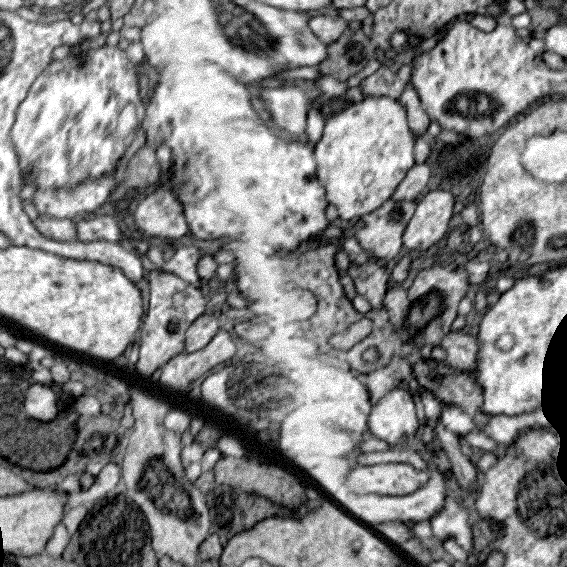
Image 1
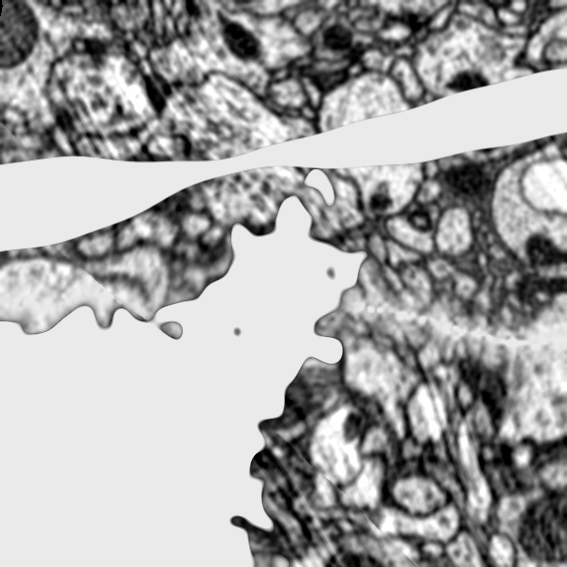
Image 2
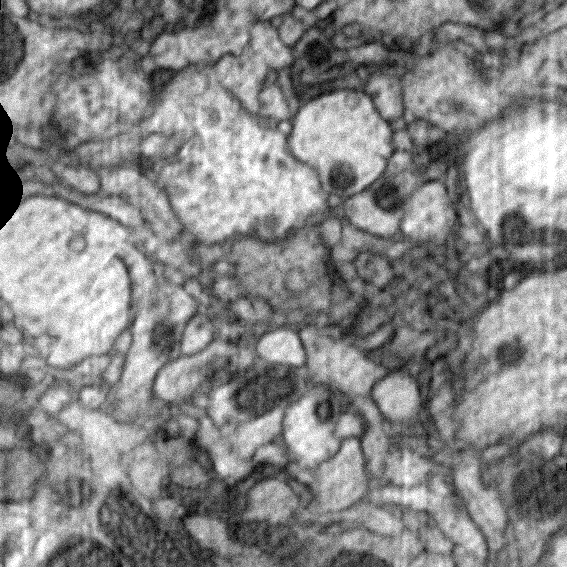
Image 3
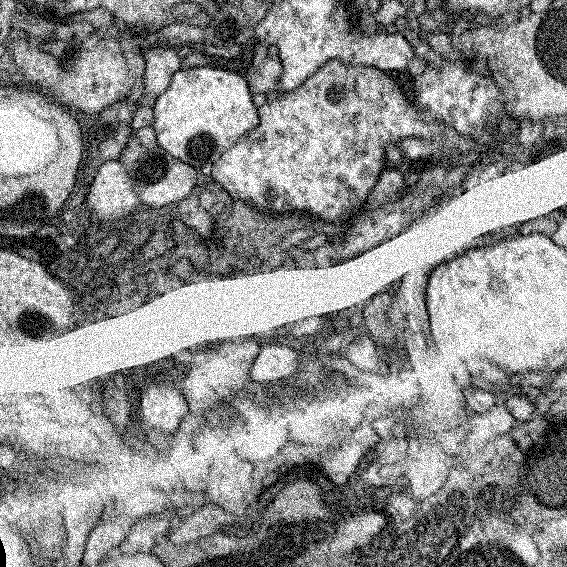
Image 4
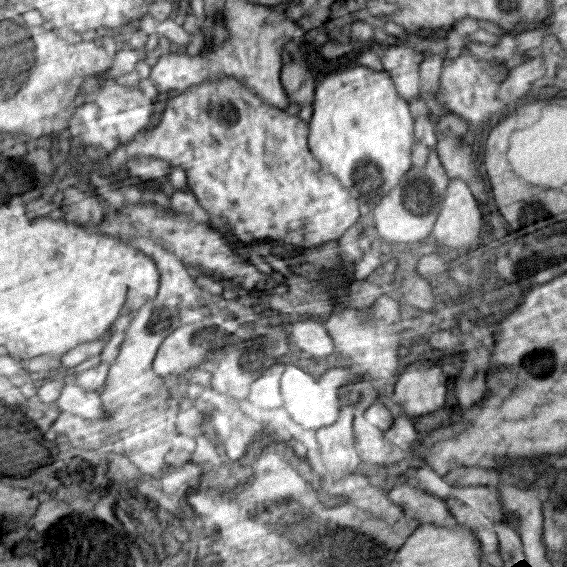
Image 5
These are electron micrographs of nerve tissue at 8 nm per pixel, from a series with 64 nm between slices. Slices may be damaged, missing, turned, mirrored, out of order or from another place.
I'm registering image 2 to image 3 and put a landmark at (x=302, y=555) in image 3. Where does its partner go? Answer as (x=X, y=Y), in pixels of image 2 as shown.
(x=300, y=548)

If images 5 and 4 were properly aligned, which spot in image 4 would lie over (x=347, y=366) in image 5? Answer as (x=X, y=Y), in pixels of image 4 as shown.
(x=233, y=390)

